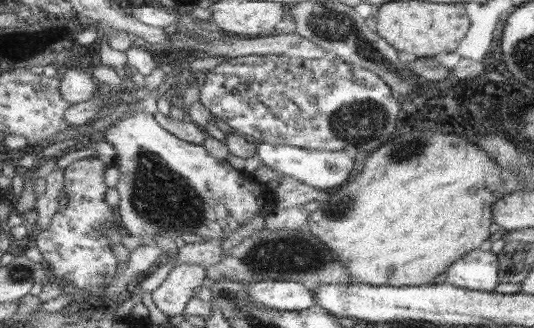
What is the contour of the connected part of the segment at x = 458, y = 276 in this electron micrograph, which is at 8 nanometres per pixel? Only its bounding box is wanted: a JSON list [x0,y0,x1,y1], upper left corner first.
[447,248,499,292]

